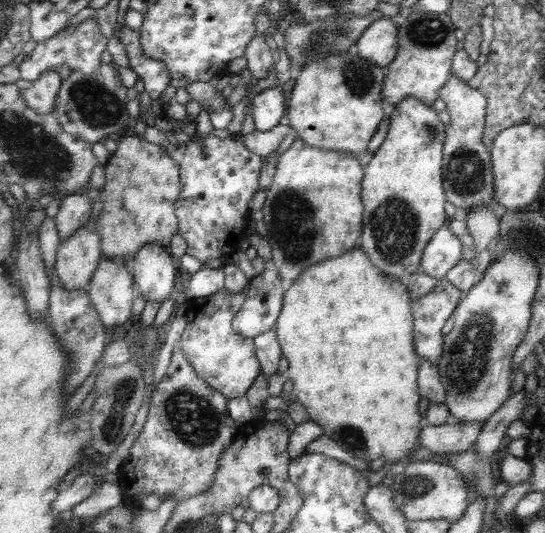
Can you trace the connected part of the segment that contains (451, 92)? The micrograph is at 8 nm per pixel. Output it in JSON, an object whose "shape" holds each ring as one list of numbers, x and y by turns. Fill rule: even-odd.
{"shape":[[451,75,450,79,442,85,439,97,446,103,446,110,450,115,451,124,446,126,446,140,443,147,443,190,446,200,449,200,457,207,460,215,465,215,474,206,480,203,490,203,497,206,493,196,493,175,491,170,491,159,489,149,484,147,482,137,485,127,485,118,487,110,486,96,482,91,470,87,466,81,463,81,458,75]]}

